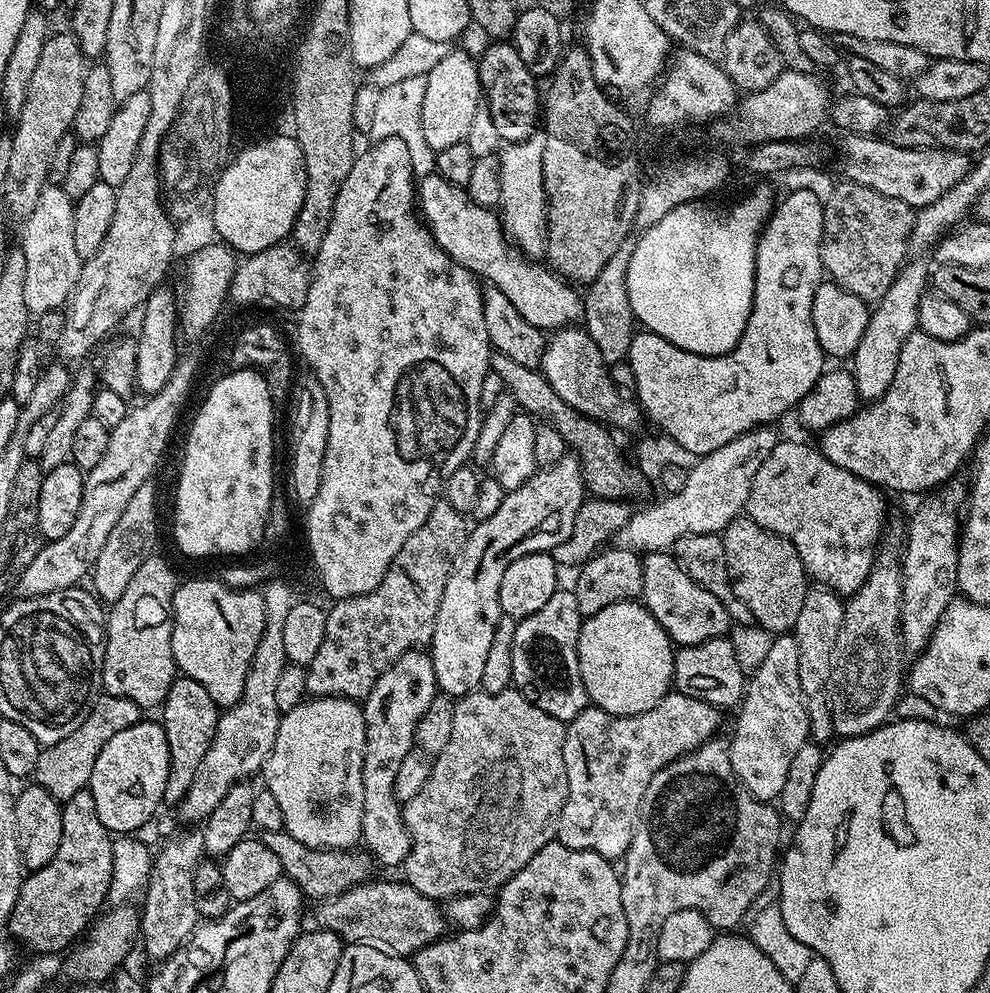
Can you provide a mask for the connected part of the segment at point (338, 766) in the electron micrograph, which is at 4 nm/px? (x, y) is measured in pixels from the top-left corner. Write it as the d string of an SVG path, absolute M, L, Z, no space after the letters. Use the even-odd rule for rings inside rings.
M313 696L294 710L283 713L274 738L274 746L262 769L266 791L278 798L284 818L284 831L298 842L311 848L352 850L361 843L362 814L362 766L366 746L366 722L363 707L345 696Z

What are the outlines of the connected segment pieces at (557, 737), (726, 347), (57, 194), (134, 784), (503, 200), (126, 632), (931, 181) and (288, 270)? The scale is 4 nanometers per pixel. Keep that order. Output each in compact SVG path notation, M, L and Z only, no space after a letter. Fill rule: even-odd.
M515 687L507 688L505 692L498 694L477 690L459 697L453 706L453 730L450 733L450 742L433 759L432 773L426 786L422 786L422 790L418 790L418 794L414 794L414 798L410 798L410 802L402 808L404 821L412 839L412 849L402 865L402 872L408 875L405 876L406 883L437 902L447 902L452 897L475 892L491 893L493 890L500 889L514 874L518 874L518 870L522 870L522 866L526 866L526 862L530 862L530 858L534 858L534 854L538 854L542 846L556 839L558 818L568 797L566 762L562 758L565 727L565 721L546 714L546 710L538 710L538 706L534 706L534 702L527 700Z
M756 188L749 196L742 197L737 204L732 204L729 208L715 208L714 205L708 203L712 202L693 202L674 206L670 214L662 214L660 221L654 222L654 226L643 229L639 233L640 237L635 237L634 254L630 258L630 266L626 274L626 290L630 294L632 315L641 329L658 334L666 342L699 356L724 356L742 338L746 330L746 322L752 313L754 282L756 281L756 247L760 241L760 231L767 224L768 217L772 215L774 199L772 200L770 189Z
M60 186L45 187L31 210L28 217L22 221L24 229L20 232L18 246L22 254L26 254L26 306L32 314L38 312L52 312L63 309L71 292L80 277L81 258L78 249L74 247L74 201L67 196L66 190Z
M141 718L134 726L121 730L102 746L88 789L94 794L98 818L112 834L136 834L139 828L164 804L166 778L170 770L170 750L163 723Z
M537 130L522 142L507 145L498 156L501 189L498 208L502 213L504 233L513 245L530 258L541 257L547 249L548 199L544 197L542 178L542 154L545 150L546 138L543 131Z
M122 594L116 604L111 605L112 612L106 616L106 639L104 642L104 665L102 666L102 688L107 695L118 698L130 698L141 710L159 709L164 703L170 686L176 681L178 669L176 659L172 657L172 624L162 624L154 630L128 628L128 595Z
M848 134L843 139L840 144L843 179L870 186L870 190L878 190L878 194L886 194L886 198L898 198L898 202L906 202L914 210L937 201L968 175L970 156L966 152L941 148L903 148L879 135Z
M281 242L254 255L241 259L228 291L231 303L277 304L280 308L298 310L306 302L310 264L295 247ZM288 247L288 248L287 248Z

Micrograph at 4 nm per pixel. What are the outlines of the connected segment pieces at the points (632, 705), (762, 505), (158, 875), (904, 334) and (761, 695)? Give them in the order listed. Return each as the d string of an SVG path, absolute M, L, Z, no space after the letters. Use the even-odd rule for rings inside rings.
M623 600L581 623L578 666L586 694L595 707L615 716L654 710L673 687L675 657L672 640L643 603Z
M781 439L774 450L770 450L770 458L758 466L758 474L754 474L746 516L766 530L792 540L807 575L817 585L831 588L841 597L847 598L864 585L872 565L876 563L880 535L884 532L884 519L888 516L884 496L885 493L875 484L868 484L862 478L850 474L850 470L842 470L842 466L834 466L830 458L820 453L819 447L812 445L811 448L796 440Z
M188 830L181 836L172 836L164 844L164 849L155 853L152 861L152 871L150 872L146 887L143 889L144 908L139 909L140 913L140 934L139 939L144 940L144 952L155 962L163 962L169 956L184 945L188 937L196 931L198 921L201 919L198 914L198 906L194 902L194 870L198 870L200 861L205 859L204 843L202 842L202 831Z
M909 259L894 278L890 290L886 290L881 300L875 301L866 330L862 333L862 342L858 342L850 357L850 371L858 386L861 401L880 400L882 394L886 394L890 382L894 380L894 370L898 370L898 354L902 354L906 338L910 338L910 334L917 331L918 306L920 299L926 295L929 284L929 265L924 265L920 260Z
M780 634L773 639L770 651L766 653L762 666L751 673L746 684L744 699L739 705L740 717L736 720L736 729L732 732L732 740L728 744L730 766L734 774L742 782L742 786L754 798L765 802L777 799L786 783L786 774L790 770L790 762L794 762L794 754L809 743L809 721L807 707L804 704L801 683L798 680L798 643L792 634Z

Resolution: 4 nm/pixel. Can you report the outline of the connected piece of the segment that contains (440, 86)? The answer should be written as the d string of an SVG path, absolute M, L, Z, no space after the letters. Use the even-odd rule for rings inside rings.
M453 47L426 76L426 98L422 101L422 130L433 152L446 150L454 142L467 141L474 114L482 102L480 66L475 55Z

